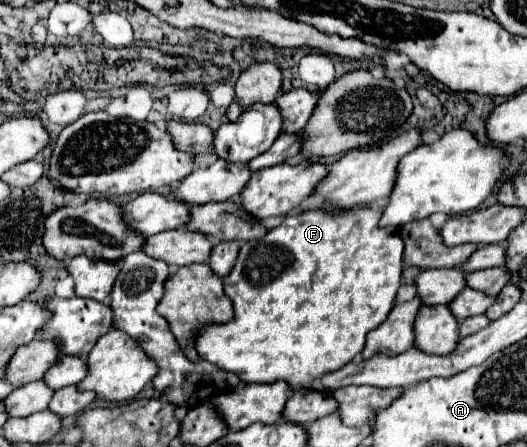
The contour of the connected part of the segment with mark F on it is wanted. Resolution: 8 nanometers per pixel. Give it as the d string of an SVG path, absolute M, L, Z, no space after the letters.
M371 207L345 209L345 211L339 211L337 215L333 215L331 211L325 211L325 209L315 209L315 211L303 211L303 213L297 213L297 215L287 215L283 219L283 223L279 227L271 229L263 239L247 241L239 251L239 259L237 259L233 271L223 281L225 283L225 293L233 301L235 317L233 317L231 323L207 325L199 331L199 337L195 339L195 347L197 347L199 355L203 359L207 359L209 363L215 363L217 367L225 369L225 371L237 373L247 383L265 383L265 381L271 383L271 381L277 381L277 379L285 379L291 387L309 387L321 373L335 371L335 369L343 367L345 363L349 363L351 359L355 359L365 347L367 333L373 331L379 323L383 323L385 317L389 315L389 311L393 309L395 295L397 295L397 289L401 285L403 241L399 239L399 235L395 233L393 227L381 229L379 219L381 219L381 211L371 209Z

